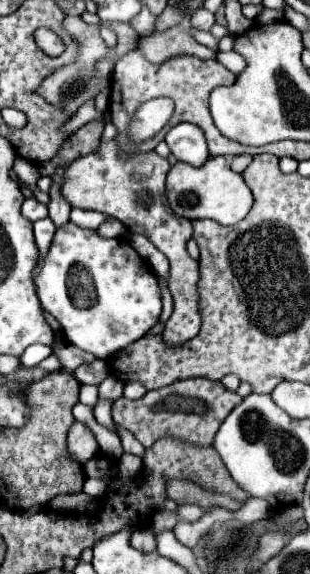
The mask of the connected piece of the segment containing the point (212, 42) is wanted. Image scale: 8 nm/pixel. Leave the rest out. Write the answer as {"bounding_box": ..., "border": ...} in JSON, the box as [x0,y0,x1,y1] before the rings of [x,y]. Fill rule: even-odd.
{"bounding_box":[189,29,219,49],"border":[[[189,29],[191,33],[193,33],[193,37],[201,43],[201,45],[205,45],[205,47],[209,47],[209,49],[217,49],[217,43],[219,43],[219,39],[215,39],[211,33],[205,33],[205,31],[197,31],[197,29]]]}

